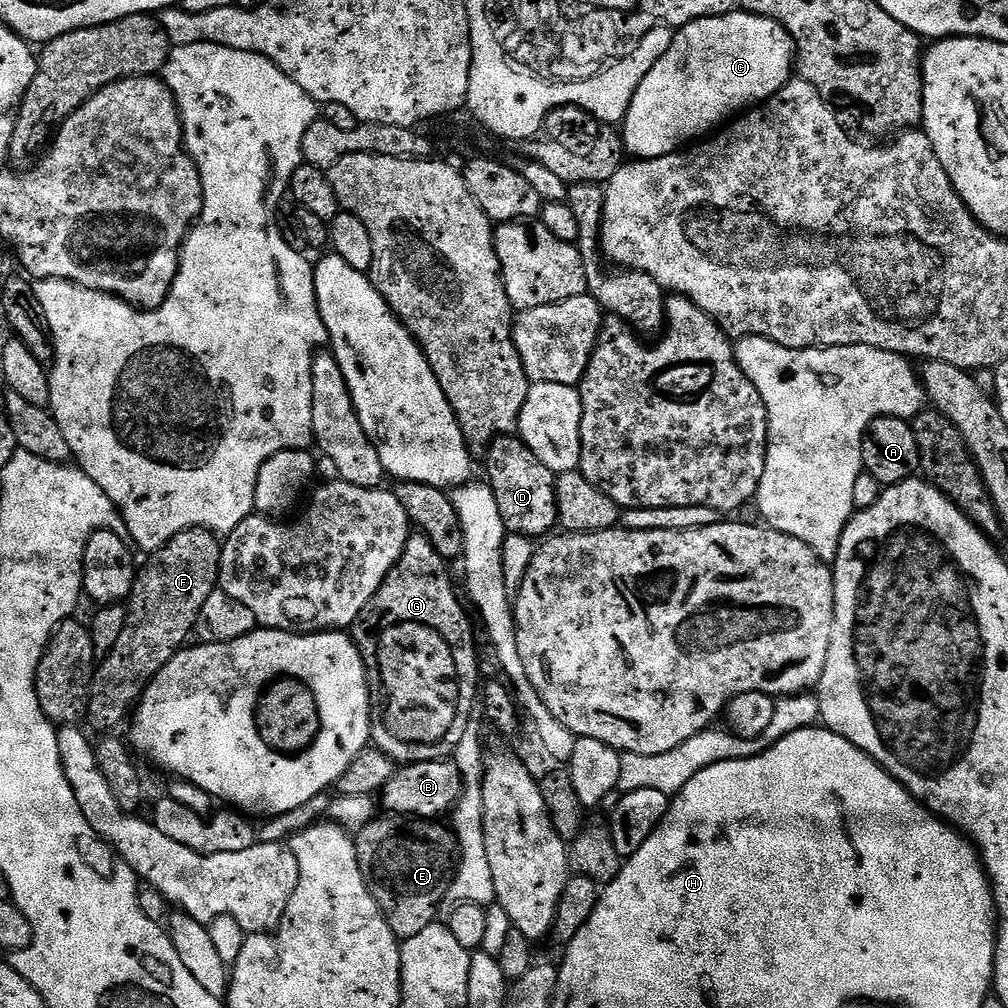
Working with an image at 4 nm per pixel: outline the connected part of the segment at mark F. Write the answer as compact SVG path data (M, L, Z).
M188 528L151 553L145 564L143 561L126 601L128 617L122 635L114 650L107 652L96 665L87 715L94 727L116 730L124 719L127 721L144 689L166 662L189 643L188 635L193 635L206 598L217 591L221 558L222 540L217 533L209 528Z

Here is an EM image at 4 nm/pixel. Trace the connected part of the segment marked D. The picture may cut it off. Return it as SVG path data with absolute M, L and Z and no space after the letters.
M516 434L496 437L488 445L486 455L486 483L498 502L498 514L502 514L505 529L513 536L547 537L557 527L560 519L556 497L557 473L542 466L542 462L538 462L536 455Z

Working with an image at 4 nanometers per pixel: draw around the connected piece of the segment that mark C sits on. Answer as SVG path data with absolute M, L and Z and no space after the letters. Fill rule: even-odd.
M743 10L698 18L682 28L675 29L670 50L666 50L666 54L662 54L662 58L658 58L658 62L650 66L650 74L642 78L630 102L630 110L622 121L627 155L638 160L653 160L683 149L707 137L737 114L763 104L771 96L778 94L778 90L782 90L782 86L786 86L793 76L792 36L776 20Z

